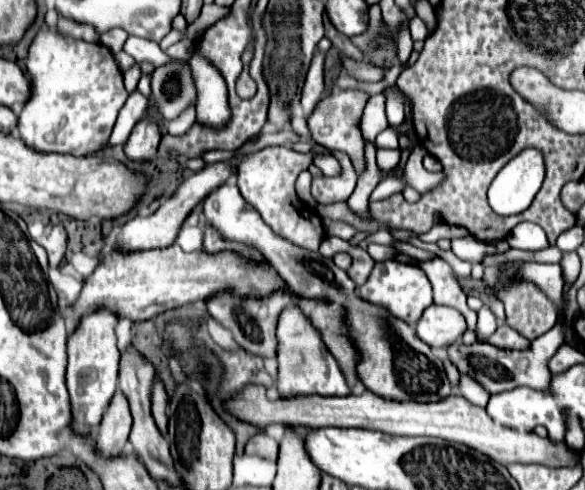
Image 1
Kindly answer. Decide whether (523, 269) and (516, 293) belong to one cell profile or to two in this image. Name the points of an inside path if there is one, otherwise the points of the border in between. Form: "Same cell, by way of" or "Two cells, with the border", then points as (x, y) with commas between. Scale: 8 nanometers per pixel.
Two cells, with the border (516, 276), (534, 282), (536, 285), (539, 285), (539, 288), (543, 289), (544, 293), (546, 293), (546, 295), (557, 305), (558, 311), (560, 312)

